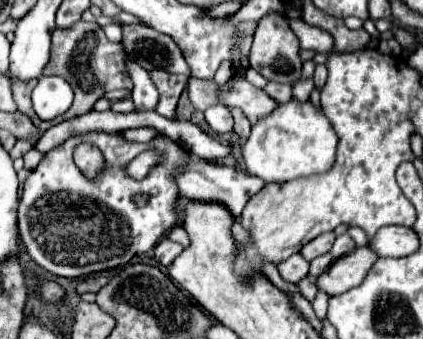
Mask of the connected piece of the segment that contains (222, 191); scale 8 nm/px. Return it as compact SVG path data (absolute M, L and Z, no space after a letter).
M194 154L190 158L188 168L190 170L186 170L184 174L178 176L178 186L180 186L182 196L190 198L190 200L196 200L196 202L220 202L220 204L226 204L226 208L230 210L230 214L234 218L240 216L246 202L254 194L258 194L258 190L262 190L262 186L264 186L264 182L260 178L250 176L244 170L232 168L232 166L218 166L218 164L212 164L208 160L202 160L202 158L194 156Z

